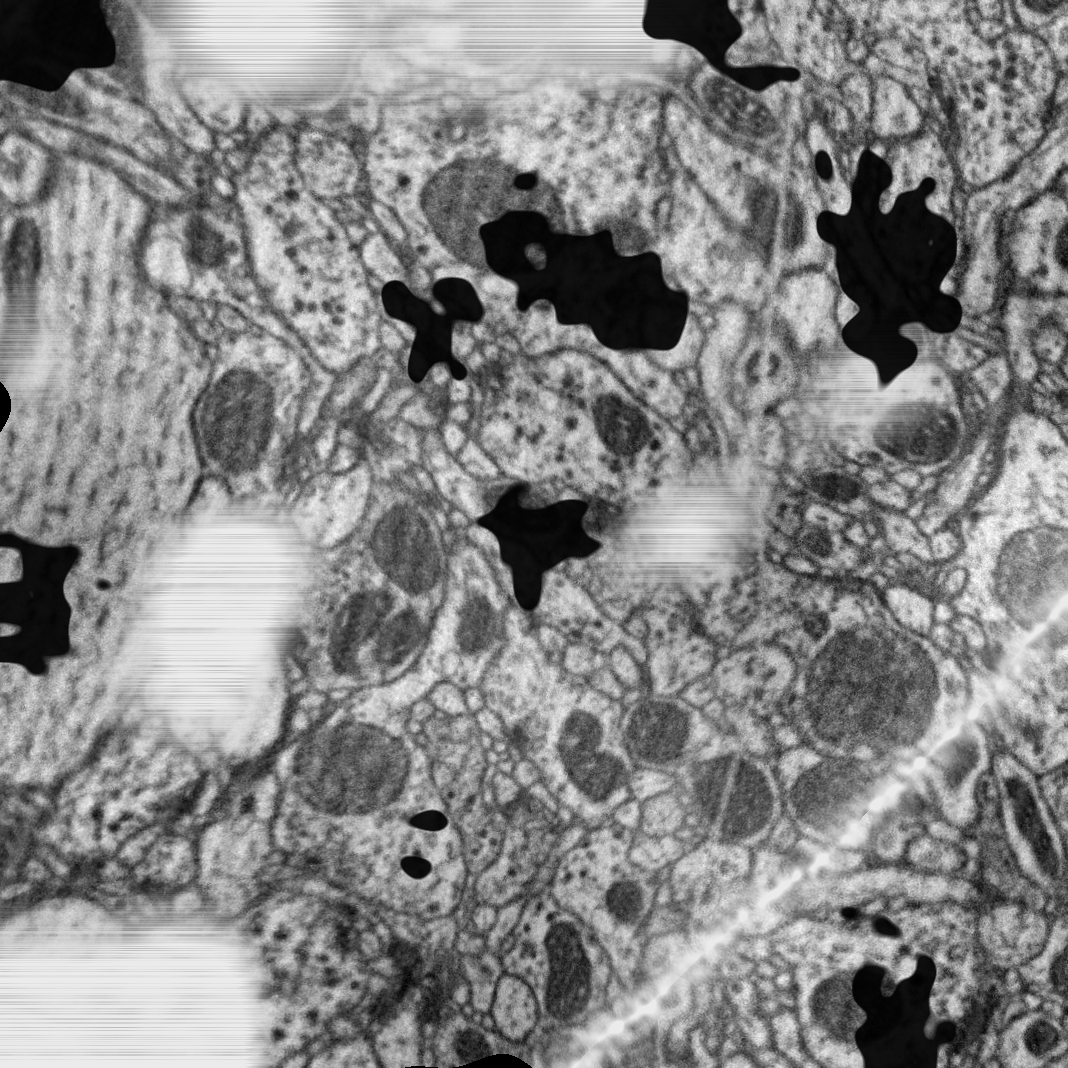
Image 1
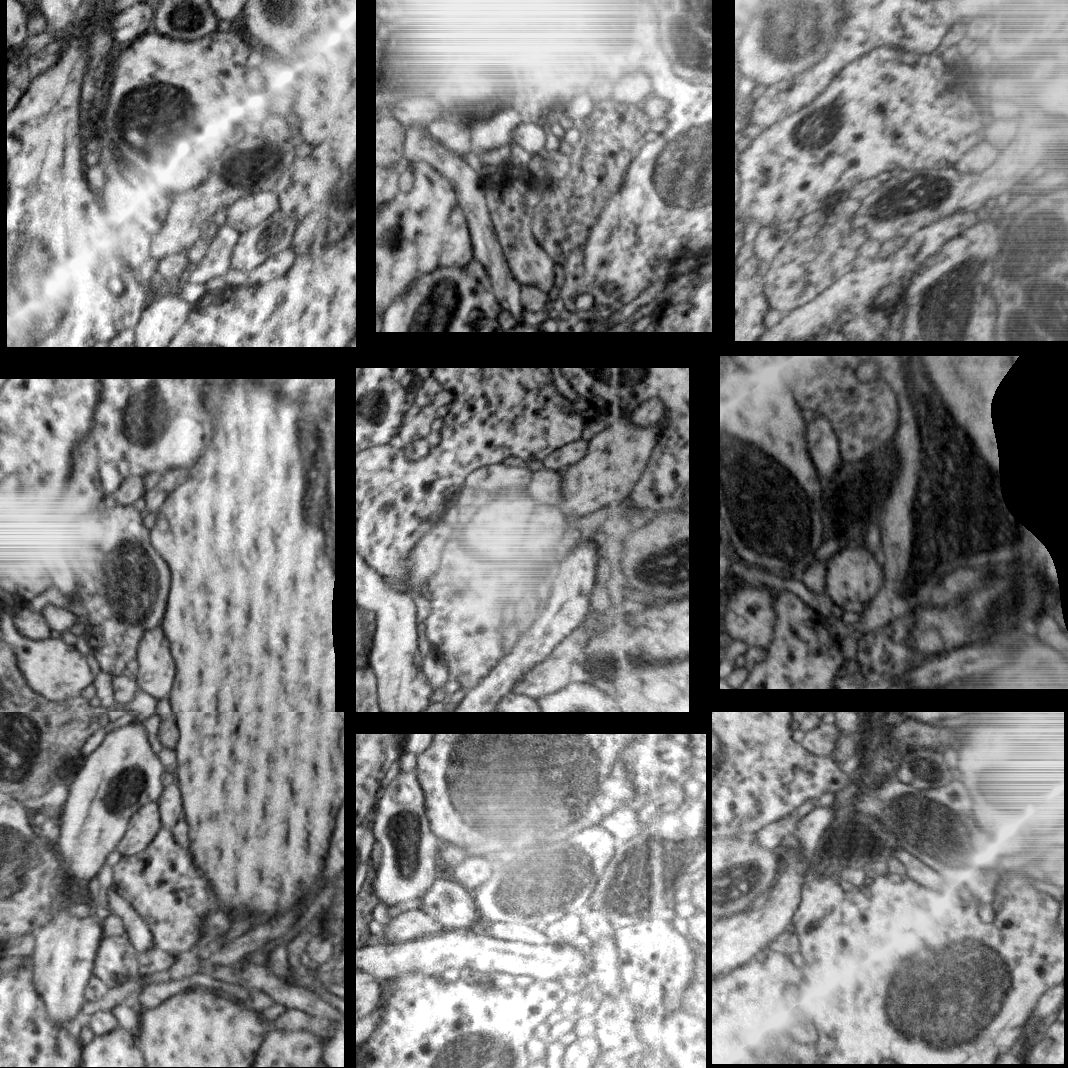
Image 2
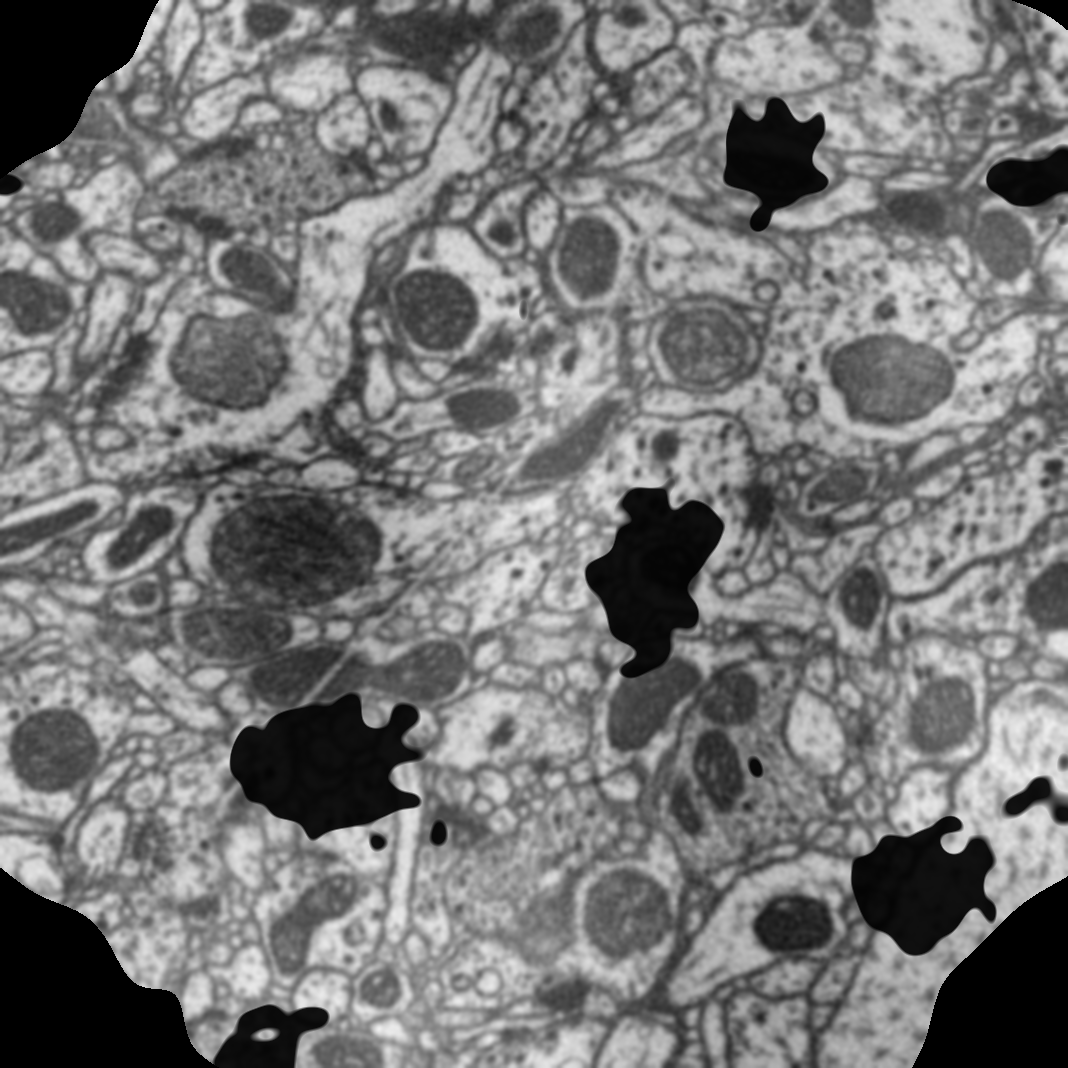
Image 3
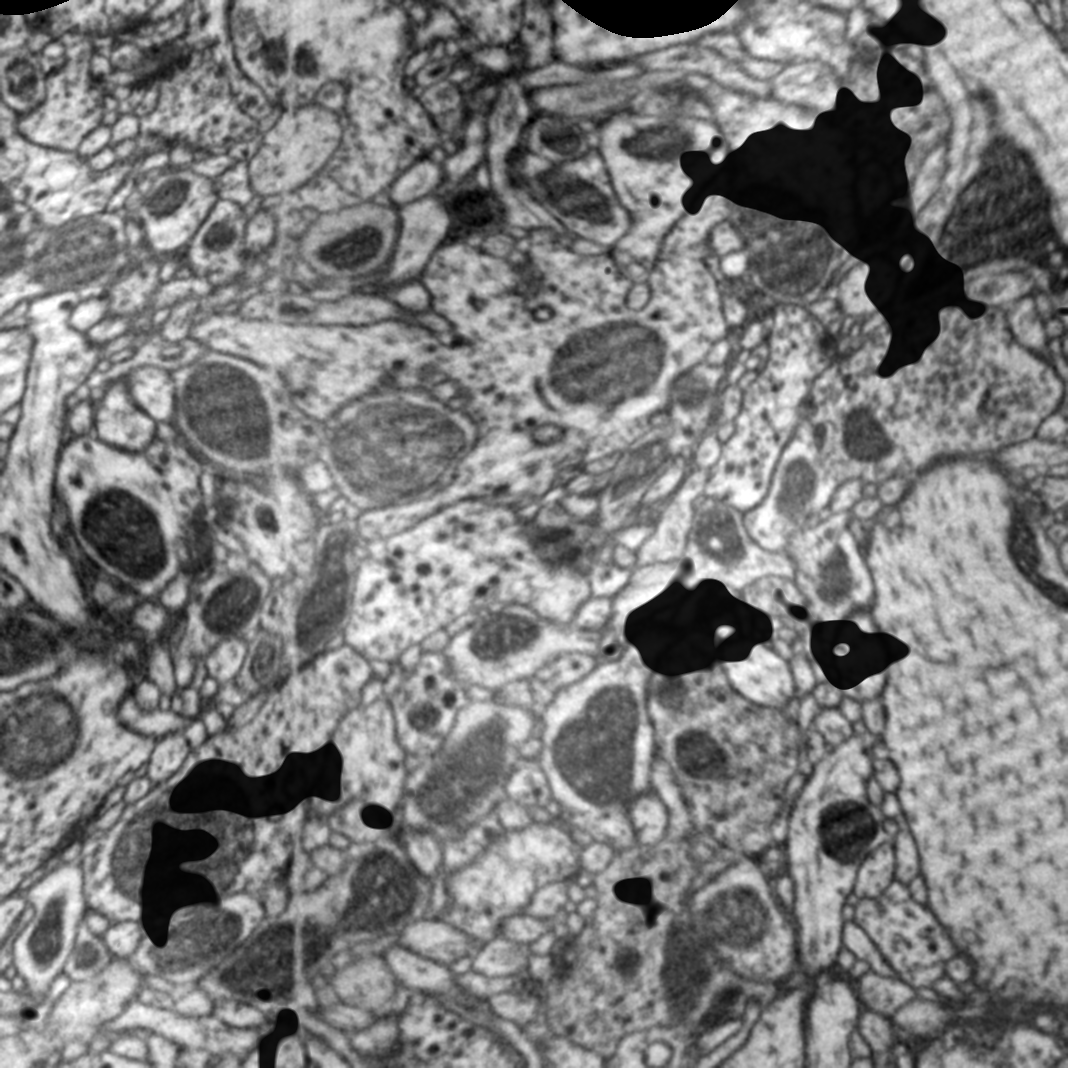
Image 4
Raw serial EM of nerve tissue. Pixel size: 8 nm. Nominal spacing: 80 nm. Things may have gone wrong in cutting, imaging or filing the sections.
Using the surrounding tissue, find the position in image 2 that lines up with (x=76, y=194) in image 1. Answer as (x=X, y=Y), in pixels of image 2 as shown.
(x=259, y=384)

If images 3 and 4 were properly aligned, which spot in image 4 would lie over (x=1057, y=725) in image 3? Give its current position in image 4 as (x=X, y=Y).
(x=915, y=535)

